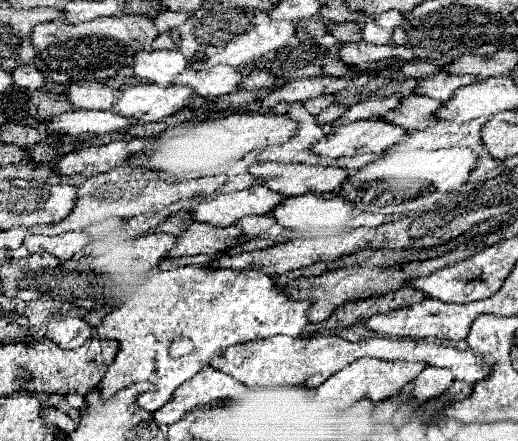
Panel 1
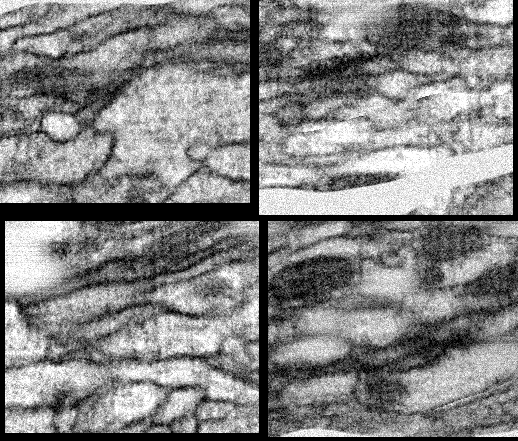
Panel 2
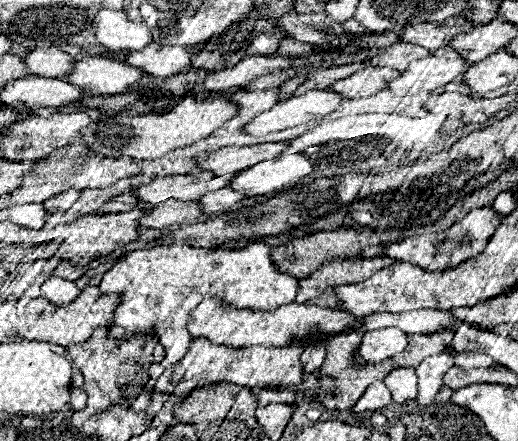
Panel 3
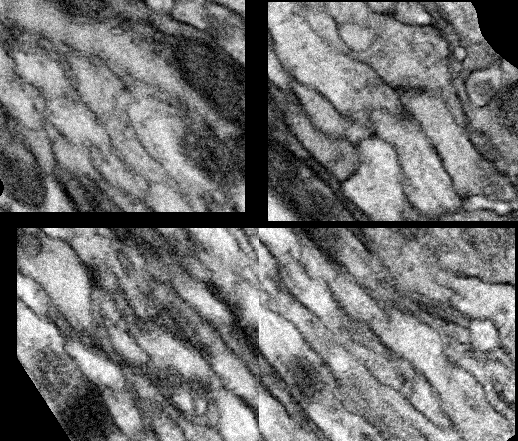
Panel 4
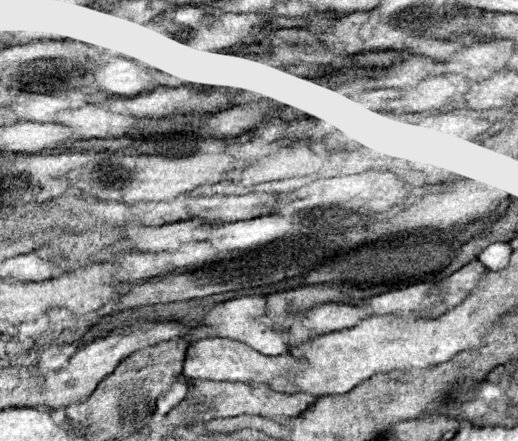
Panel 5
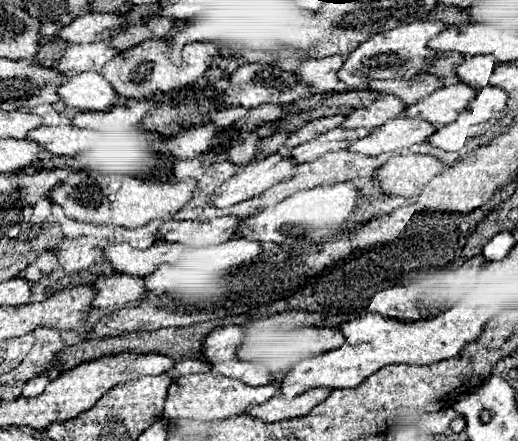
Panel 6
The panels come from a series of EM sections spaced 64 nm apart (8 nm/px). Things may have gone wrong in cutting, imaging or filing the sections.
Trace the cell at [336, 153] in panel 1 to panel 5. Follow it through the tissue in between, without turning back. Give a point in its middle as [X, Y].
[303, 158]

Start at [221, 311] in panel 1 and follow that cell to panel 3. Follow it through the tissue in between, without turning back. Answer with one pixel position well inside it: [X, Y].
[157, 283]

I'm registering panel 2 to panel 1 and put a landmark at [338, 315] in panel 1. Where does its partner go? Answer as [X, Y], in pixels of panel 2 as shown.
[87, 336]

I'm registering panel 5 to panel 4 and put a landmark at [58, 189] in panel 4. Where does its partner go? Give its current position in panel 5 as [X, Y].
[400, 45]

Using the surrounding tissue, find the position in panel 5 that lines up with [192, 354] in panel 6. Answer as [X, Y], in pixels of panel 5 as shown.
[207, 321]

